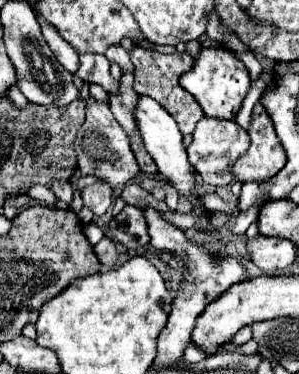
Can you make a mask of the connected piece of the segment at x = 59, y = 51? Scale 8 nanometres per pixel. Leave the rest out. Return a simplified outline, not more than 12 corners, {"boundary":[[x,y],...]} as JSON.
{"boundary":[[39,17],[49,49],[69,73],[79,67],[79,55],[57,29]]}

